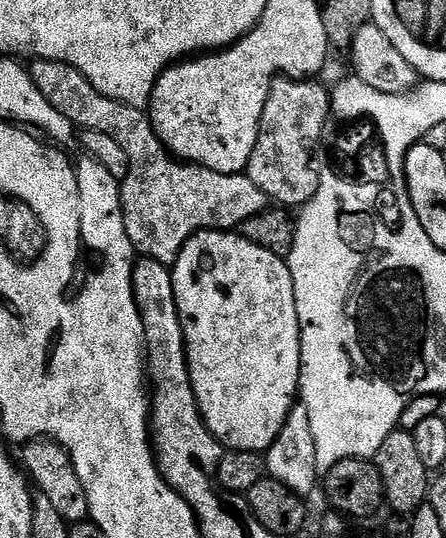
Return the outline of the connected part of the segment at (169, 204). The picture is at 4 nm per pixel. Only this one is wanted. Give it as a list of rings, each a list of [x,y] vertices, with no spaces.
[[[40,58],[31,61],[28,69],[30,79],[56,112],[73,122],[75,127],[112,136],[112,140],[124,148],[130,161],[128,176],[120,182],[124,227],[142,258],[151,258],[167,268],[173,267],[178,253],[192,235],[201,230],[237,231],[244,220],[268,209],[266,194],[252,184],[249,173],[221,174],[212,172],[212,168],[175,160],[158,139],[149,117],[139,107],[126,106],[104,96],[76,68]]]

